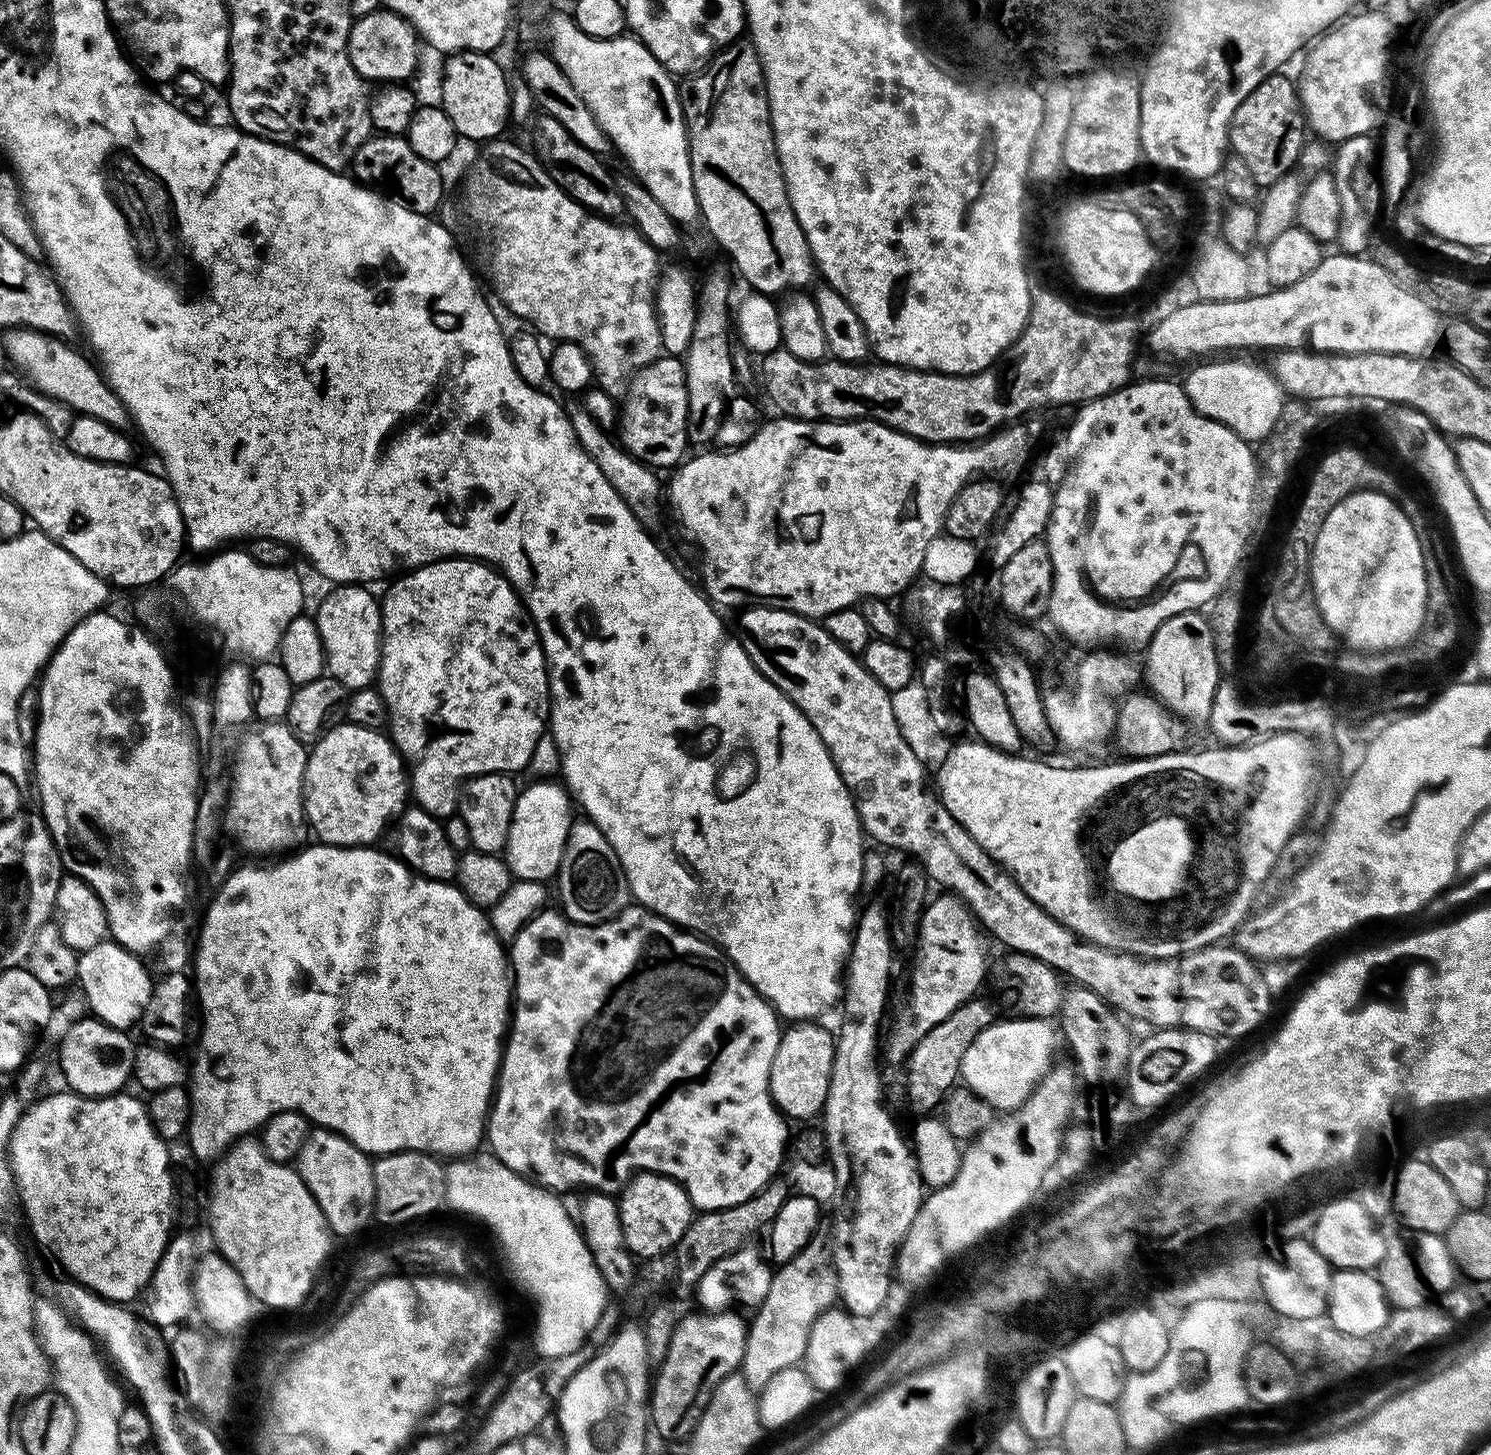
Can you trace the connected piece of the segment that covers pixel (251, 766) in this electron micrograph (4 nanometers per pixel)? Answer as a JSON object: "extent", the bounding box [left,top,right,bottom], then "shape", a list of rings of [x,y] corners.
{"extent":[222,722,310,858],"shape":[[[260,722],[255,725],[257,728],[249,727],[244,737],[240,740],[240,745],[236,748],[236,761],[232,764],[232,778],[230,777],[230,791],[227,793],[227,805],[222,813],[223,827],[229,834],[240,843],[240,848],[244,852],[253,852],[253,857],[268,858],[271,852],[280,852],[276,854],[288,854],[297,846],[303,845],[309,839],[310,829],[304,819],[304,771],[308,765],[309,749],[294,734],[284,722]]]}

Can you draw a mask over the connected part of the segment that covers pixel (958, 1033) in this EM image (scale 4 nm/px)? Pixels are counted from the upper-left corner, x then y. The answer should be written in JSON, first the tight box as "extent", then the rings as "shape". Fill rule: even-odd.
{"extent":[906,997,996,1114],"shape":[[[973,997],[959,1007],[945,1022],[940,1022],[934,1026],[933,1030],[927,1032],[920,1039],[906,1061],[908,1074],[906,1076],[906,1092],[911,1102],[918,1106],[924,1114],[930,1110],[937,1110],[947,1099],[948,1093],[953,1091],[960,1078],[960,1068],[962,1058],[965,1057],[966,1050],[970,1048],[970,1043],[974,1038],[995,1023],[996,1016],[992,1012],[991,1006],[981,997]]]}

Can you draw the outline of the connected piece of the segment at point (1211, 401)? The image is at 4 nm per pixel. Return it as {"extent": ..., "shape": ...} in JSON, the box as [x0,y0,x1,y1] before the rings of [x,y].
{"extent":[1182,360,1286,442],"shape":[[[1220,360],[1217,364],[1200,362],[1196,369],[1182,380],[1182,389],[1189,403],[1206,418],[1222,422],[1230,430],[1249,442],[1263,441],[1271,436],[1276,421],[1285,407],[1286,393],[1277,377],[1267,368],[1247,364],[1244,360]]]}

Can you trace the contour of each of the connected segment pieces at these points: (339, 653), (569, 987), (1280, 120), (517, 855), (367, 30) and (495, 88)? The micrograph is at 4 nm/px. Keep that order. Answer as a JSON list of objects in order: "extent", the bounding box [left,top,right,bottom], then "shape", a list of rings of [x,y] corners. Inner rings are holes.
[{"extent":[314,583,381,690],"shape":[[[359,583],[341,584],[333,587],[332,593],[321,602],[317,612],[314,612],[314,619],[318,626],[319,636],[323,642],[324,657],[327,671],[342,681],[350,690],[364,689],[369,687],[377,679],[380,667],[380,638],[381,638],[381,616],[380,604],[377,597],[371,594]]]},{"extent":[486,907,790,1213],"shape":[[[646,907],[623,908],[614,919],[601,924],[573,924],[559,911],[548,911],[541,910],[535,918],[526,921],[520,933],[510,941],[514,1007],[510,1012],[510,1027],[486,1129],[487,1145],[492,1146],[492,1152],[496,1155],[493,1157],[522,1176],[533,1176],[535,1183],[557,1194],[564,1194],[567,1188],[616,1194],[637,1172],[669,1176],[683,1188],[693,1209],[701,1213],[738,1206],[758,1194],[773,1182],[777,1175],[775,1172],[784,1160],[784,1147],[787,1149],[790,1144],[789,1121],[772,1099],[770,1086],[770,1070],[782,1032],[776,1013],[761,997],[755,995],[752,985],[735,968],[716,957],[717,945],[695,933],[677,928]],[[707,1000],[712,1000],[708,1008],[712,1032],[700,1028],[704,1024],[703,1008]]]},{"extent":[1228,74,1306,178],"shape":[[[1273,74],[1262,81],[1254,90],[1250,90],[1247,99],[1240,103],[1238,110],[1234,110],[1234,118],[1228,127],[1228,142],[1231,151],[1240,155],[1248,164],[1253,176],[1260,178],[1263,172],[1271,170],[1272,164],[1277,164],[1278,167],[1284,168],[1280,170],[1291,169],[1288,167],[1294,164],[1294,149],[1301,143],[1300,131],[1305,131],[1305,128],[1306,121],[1300,107],[1297,85],[1293,81],[1291,84],[1284,77],[1284,74]]]},{"extent":[502,784,574,882],"shape":[[[532,784],[529,788],[519,789],[508,831],[508,845],[502,853],[516,880],[548,882],[560,870],[568,831],[574,823],[574,804],[567,791],[556,784]]]},{"extent":[348,10,421,82],"shape":[[[377,10],[353,19],[348,53],[354,70],[363,76],[365,81],[408,82],[416,63],[420,60],[421,41],[412,23],[405,16],[387,10]]]},{"extent":[440,52,512,142],"shape":[[[457,52],[449,55],[444,64],[444,81],[440,84],[440,100],[445,114],[450,118],[457,137],[491,142],[501,135],[504,123],[509,123],[512,90],[509,77],[504,77],[495,55],[486,52]]]}]

